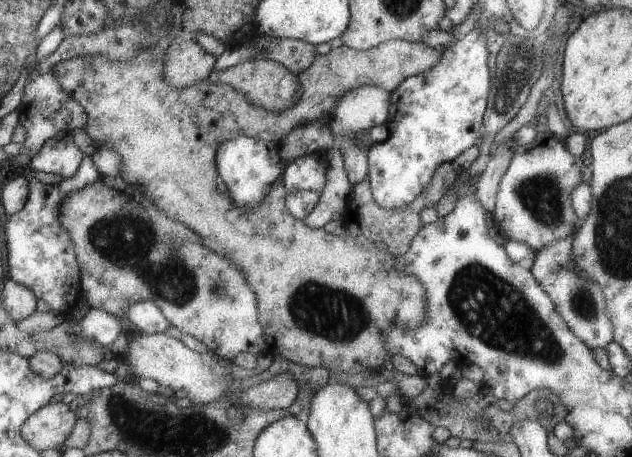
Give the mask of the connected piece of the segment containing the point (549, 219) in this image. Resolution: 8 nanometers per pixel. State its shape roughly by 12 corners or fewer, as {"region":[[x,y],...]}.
{"region":[[535,131],[489,222],[535,254],[577,228],[580,157]]}

